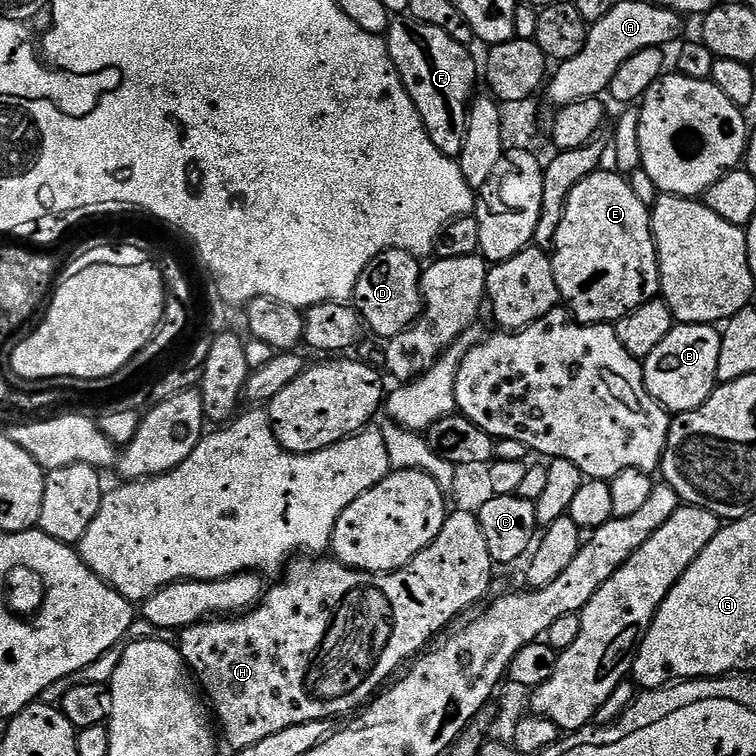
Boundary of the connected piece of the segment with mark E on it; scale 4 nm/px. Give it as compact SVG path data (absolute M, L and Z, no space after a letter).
M615 170L590 173L570 194L562 222L551 249L554 282L558 282L563 307L581 324L612 324L630 310L661 295L660 263L656 257L656 240L652 236L652 213L649 205L638 199L631 183Z

